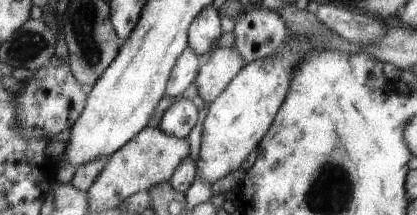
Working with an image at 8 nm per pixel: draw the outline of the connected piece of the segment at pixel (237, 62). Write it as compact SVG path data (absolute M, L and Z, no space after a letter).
M218 47L212 51L195 78L199 95L211 103L228 86L229 82L245 66L241 55L234 48Z

